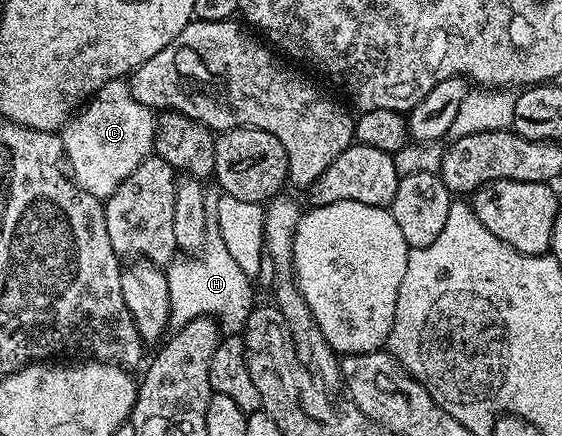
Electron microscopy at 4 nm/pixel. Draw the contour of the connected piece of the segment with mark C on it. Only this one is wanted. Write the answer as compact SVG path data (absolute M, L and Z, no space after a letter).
M113 81L102 85L102 89L98 89L98 93L93 95L62 128L66 167L76 186L89 191L101 201L107 200L108 196L118 189L118 185L122 185L122 181L126 181L126 177L130 177L130 173L138 169L140 162L153 154L156 121L157 116L153 108L134 101L127 82Z

